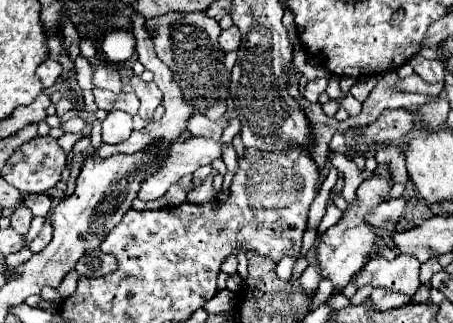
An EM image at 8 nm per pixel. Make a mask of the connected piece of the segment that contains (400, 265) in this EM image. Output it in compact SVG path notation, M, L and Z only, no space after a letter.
M398 255L392 261L384 257L372 257L368 265L354 277L358 287L370 283L374 287L386 287L392 291L402 291L406 295L414 295L420 283L420 261L412 255Z

